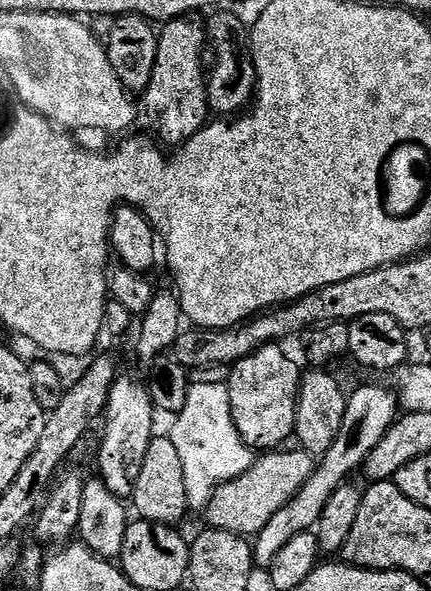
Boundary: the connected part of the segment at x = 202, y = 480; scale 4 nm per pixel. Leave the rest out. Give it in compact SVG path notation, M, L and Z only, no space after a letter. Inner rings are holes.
M197 380L190 386L185 407L174 414L169 430L173 447L181 458L181 471L185 471L185 495L192 510L206 510L215 489L227 481L245 475L257 459L256 450L250 449L241 439L233 423L233 411L229 403L226 384Z

